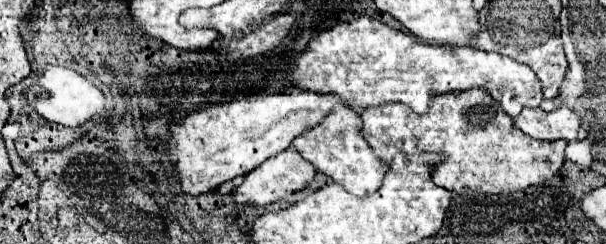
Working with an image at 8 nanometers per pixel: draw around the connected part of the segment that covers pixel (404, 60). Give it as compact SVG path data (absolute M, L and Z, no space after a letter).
M367 16L337 24L313 38L305 52L295 58L291 80L301 90L339 94L355 112L383 102L405 102L417 114L423 114L435 94L475 86L487 88L509 116L517 116L523 106L543 102L543 86L535 72L521 62L513 62L513 58L473 48L451 50L449 46L423 44L413 34Z

